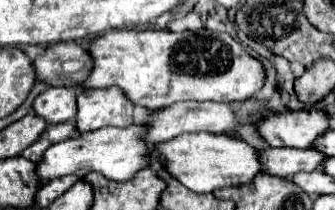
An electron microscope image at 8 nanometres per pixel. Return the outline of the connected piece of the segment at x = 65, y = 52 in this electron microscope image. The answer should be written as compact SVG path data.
M76 43L48 45L32 63L36 79L50 87L74 87L82 83L92 69L88 51Z

